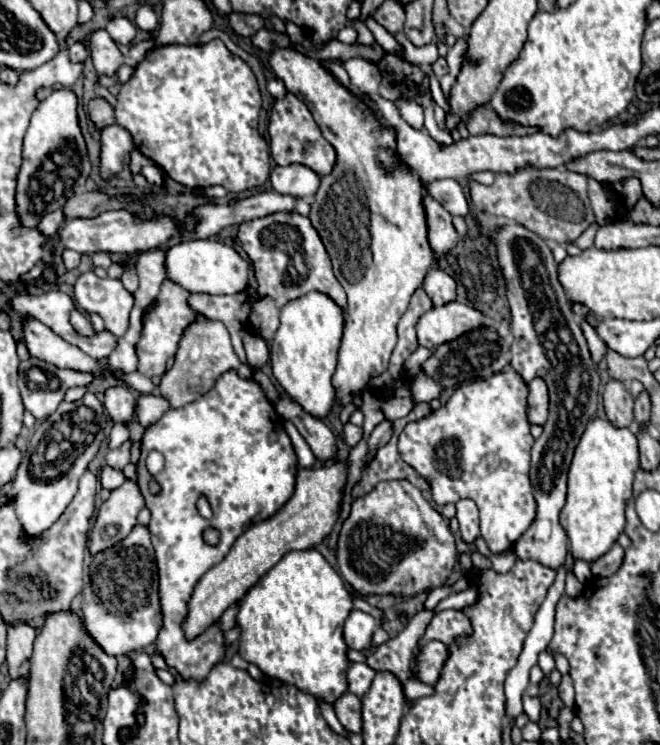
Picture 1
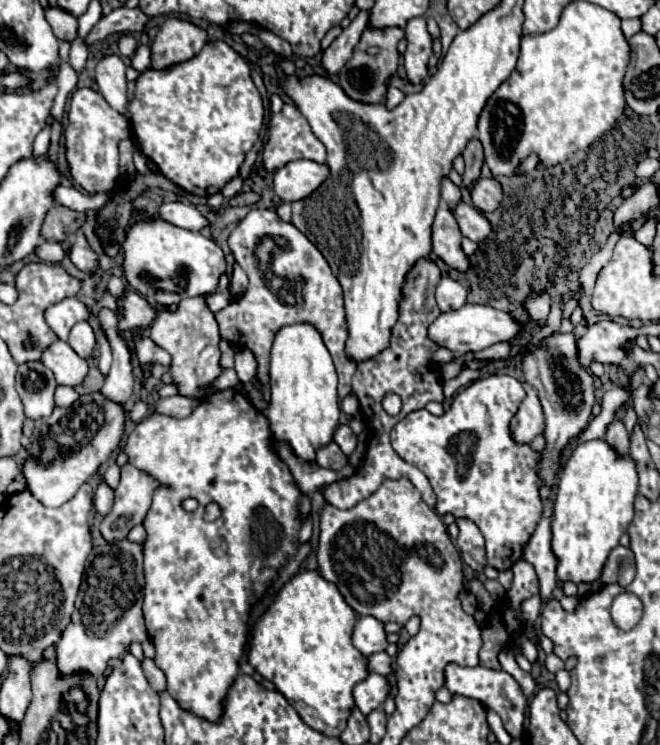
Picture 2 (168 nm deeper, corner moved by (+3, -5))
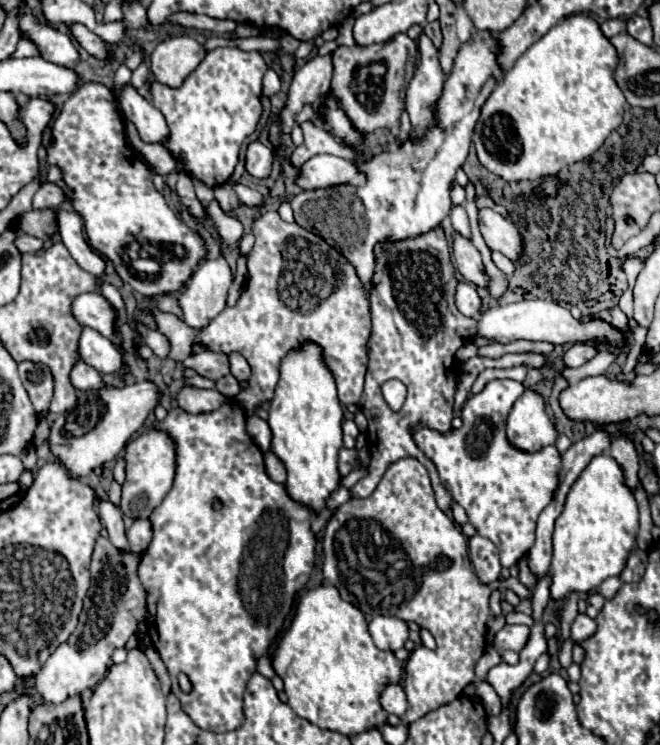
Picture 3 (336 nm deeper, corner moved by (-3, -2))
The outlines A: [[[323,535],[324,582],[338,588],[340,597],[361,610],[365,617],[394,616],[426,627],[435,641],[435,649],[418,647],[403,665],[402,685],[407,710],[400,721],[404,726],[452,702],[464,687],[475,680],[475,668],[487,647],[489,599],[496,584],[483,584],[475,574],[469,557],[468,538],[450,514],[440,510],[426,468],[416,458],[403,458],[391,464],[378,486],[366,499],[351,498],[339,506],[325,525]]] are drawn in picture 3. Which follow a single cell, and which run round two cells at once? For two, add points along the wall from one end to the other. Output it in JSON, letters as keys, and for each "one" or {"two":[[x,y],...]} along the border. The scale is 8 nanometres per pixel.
{"A":"one"}

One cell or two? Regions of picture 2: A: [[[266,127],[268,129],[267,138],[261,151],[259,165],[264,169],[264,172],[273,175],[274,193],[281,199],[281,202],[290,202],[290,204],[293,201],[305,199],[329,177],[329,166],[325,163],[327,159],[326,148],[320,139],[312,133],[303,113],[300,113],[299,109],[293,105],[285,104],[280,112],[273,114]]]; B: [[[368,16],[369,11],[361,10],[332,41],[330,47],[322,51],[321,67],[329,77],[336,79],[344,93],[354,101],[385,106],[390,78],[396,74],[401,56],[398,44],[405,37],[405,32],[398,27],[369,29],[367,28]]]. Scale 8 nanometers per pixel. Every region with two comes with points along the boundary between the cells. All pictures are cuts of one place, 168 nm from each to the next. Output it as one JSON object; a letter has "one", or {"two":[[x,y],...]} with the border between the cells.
{"A":{"two":[[324,162],[297,158],[280,166],[272,174]]},"B":{"two":[[366,27],[359,36],[351,57],[335,77]]}}

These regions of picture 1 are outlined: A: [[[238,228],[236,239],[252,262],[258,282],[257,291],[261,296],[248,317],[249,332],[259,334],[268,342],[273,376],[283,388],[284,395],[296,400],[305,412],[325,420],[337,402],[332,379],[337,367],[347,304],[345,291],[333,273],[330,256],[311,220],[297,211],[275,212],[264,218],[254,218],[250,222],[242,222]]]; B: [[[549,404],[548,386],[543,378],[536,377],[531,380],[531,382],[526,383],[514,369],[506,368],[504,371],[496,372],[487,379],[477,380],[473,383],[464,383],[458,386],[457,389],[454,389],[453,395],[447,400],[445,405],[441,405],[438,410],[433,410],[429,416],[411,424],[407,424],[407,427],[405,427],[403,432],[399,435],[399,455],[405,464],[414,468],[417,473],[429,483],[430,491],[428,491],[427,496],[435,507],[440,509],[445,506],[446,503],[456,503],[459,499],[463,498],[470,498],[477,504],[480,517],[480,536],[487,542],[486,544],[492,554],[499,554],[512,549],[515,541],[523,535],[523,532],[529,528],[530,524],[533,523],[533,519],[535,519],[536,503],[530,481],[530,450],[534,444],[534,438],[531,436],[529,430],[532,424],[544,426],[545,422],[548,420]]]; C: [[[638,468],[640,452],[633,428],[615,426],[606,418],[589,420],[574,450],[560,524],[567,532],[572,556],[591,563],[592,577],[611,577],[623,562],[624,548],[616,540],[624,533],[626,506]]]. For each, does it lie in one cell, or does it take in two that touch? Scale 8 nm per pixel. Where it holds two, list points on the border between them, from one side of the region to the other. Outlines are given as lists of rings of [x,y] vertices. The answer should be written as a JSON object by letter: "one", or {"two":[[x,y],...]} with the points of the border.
{"A":{"two":[[343,309],[328,294],[318,290],[290,299],[279,310],[279,324],[270,343]]},"B":{"two":[[528,383],[526,415],[531,424]]},"C":{"two":[[615,540],[607,551],[591,563]]}}

